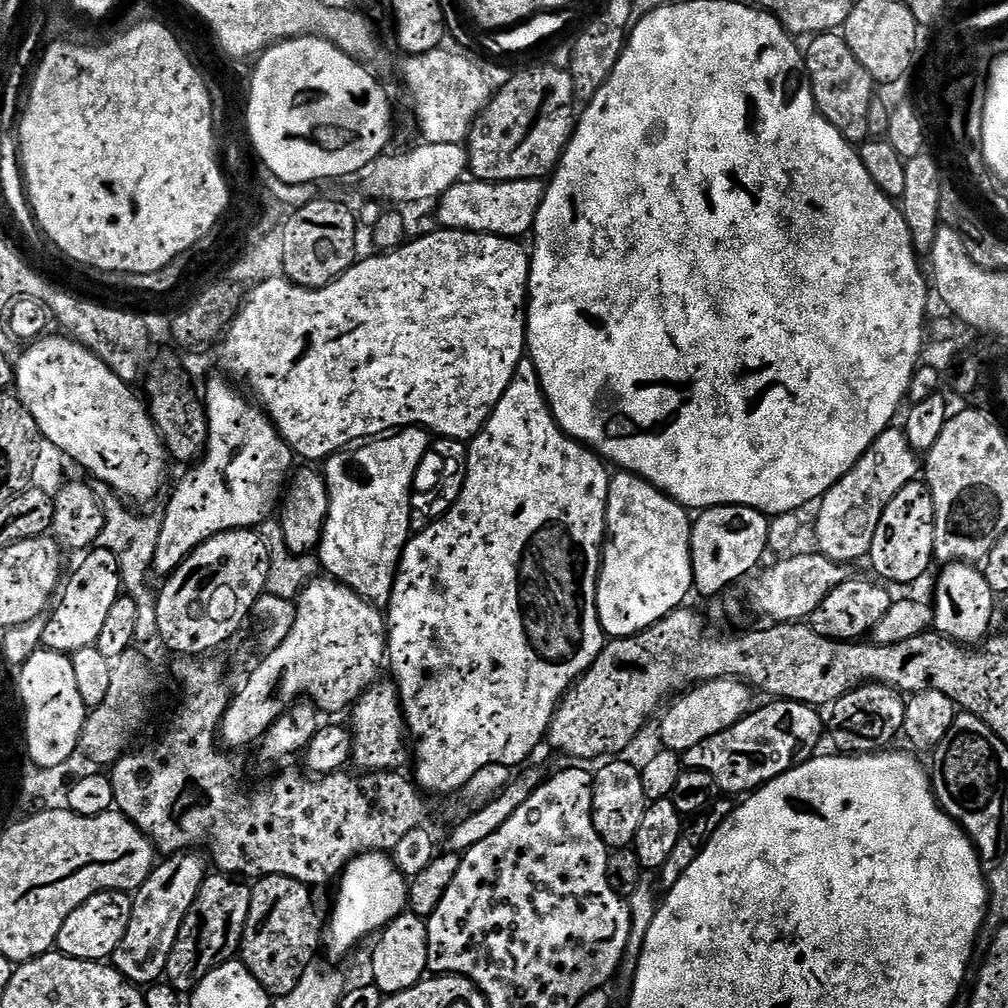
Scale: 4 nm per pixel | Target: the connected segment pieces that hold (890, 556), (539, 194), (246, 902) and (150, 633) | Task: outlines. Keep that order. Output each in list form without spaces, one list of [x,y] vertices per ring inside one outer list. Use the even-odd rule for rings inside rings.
[[[923,479],[911,480],[894,498],[890,498],[890,506],[882,510],[882,522],[878,522],[878,530],[874,530],[874,542],[867,554],[872,560],[872,568],[881,576],[881,581],[892,584],[912,584],[920,580],[934,564],[934,498],[930,494],[927,483]]]
[[[464,178],[439,198],[434,215],[439,227],[444,230],[485,232],[491,236],[524,238],[527,232],[529,235],[536,227],[545,187],[543,179],[482,181]]]
[[[224,874],[215,875],[205,875],[204,885],[198,890],[198,894],[178,930],[174,950],[168,956],[167,983],[181,994],[191,993],[192,989],[199,986],[202,978],[206,978],[206,974],[210,974],[216,965],[223,964],[225,960],[229,959],[239,949],[240,941],[245,939],[246,932],[244,932],[244,928],[249,927],[248,915],[252,905],[251,887],[239,879],[229,878]]]
[[[108,490],[105,493],[105,496],[99,497],[100,506],[104,510],[104,529],[98,544],[99,547],[110,550],[114,558],[118,558],[123,591],[134,602],[134,606],[138,606],[138,626],[134,630],[135,647],[144,650],[147,649],[147,644],[155,645],[160,634],[156,609],[157,593],[154,588],[152,592],[151,586],[148,585],[148,576],[153,575],[154,554],[158,551],[160,520],[157,517],[139,516],[136,512],[128,512],[129,505],[115,492]]]

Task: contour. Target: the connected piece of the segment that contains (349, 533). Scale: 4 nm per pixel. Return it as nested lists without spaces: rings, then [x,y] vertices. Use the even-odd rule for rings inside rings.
[[[408,426],[403,430],[405,432],[401,436],[392,436],[389,440],[376,438],[351,450],[341,450],[336,455],[329,456],[322,468],[322,475],[328,484],[329,510],[324,522],[323,536],[318,545],[318,559],[323,571],[331,579],[338,584],[345,584],[363,600],[381,610],[387,609],[390,602],[396,571],[400,569],[400,559],[413,531],[412,498],[416,472],[430,452],[430,436],[425,429]]]

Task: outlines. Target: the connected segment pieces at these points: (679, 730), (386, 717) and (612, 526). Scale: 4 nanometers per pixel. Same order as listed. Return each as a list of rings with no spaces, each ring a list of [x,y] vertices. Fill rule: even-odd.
[[[731,678],[709,680],[685,691],[679,698],[671,701],[672,709],[664,717],[659,717],[661,720],[658,720],[658,729],[663,747],[677,754],[685,754],[691,748],[699,749],[713,736],[726,731],[753,711],[752,695],[754,692],[749,685]]]
[[[384,678],[372,685],[360,696],[359,700],[352,705],[350,717],[350,731],[352,733],[352,758],[351,763],[357,764],[357,769],[368,774],[378,772],[391,772],[403,769],[403,764],[410,760],[410,736],[406,731],[404,711],[400,708],[400,694],[396,691],[396,685],[391,679]]]
[[[617,471],[608,482],[608,505],[604,554],[600,561],[600,581],[596,587],[596,609],[605,637],[624,640],[652,628],[675,608],[681,607],[688,595],[693,595],[692,526],[689,509],[664,495],[633,472]]]

